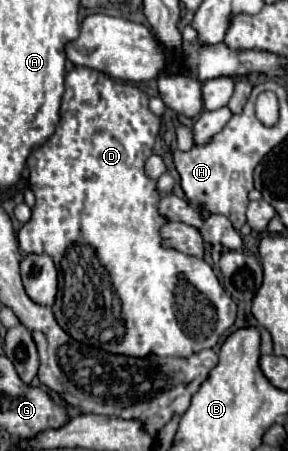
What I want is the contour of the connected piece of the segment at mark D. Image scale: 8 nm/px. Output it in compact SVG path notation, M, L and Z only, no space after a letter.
M77 66L65 74L65 94L61 100L61 118L55 128L55 134L51 138L47 138L39 148L35 148L27 158L27 168L31 170L31 176L29 176L31 190L37 200L35 200L35 206L31 208L31 220L27 224L23 224L23 228L19 230L17 236L19 236L19 246L25 254L37 254L37 244L41 244L43 254L49 254L53 258L53 262L59 270L59 298L53 304L53 314L55 314L59 326L67 334L71 334L73 338L77 338L79 342L85 342L85 344L89 344L89 340L95 340L103 350L113 350L115 354L145 356L145 354L153 352L153 354L189 356L189 354L195 354L197 350L213 348L219 342L223 332L233 326L237 306L225 294L213 268L205 260L201 260L197 256L189 256L177 248L165 246L165 242L163 242L163 236L159 230L169 220L163 214L159 214L159 202L165 195L156 190L158 189L157 180L152 180L145 174L145 160L153 152L153 144L159 134L161 120L159 120L159 116L155 116L149 110L147 104L149 104L147 92L143 92L141 88L131 86L131 84L119 84L119 80L113 80L99 70Z

